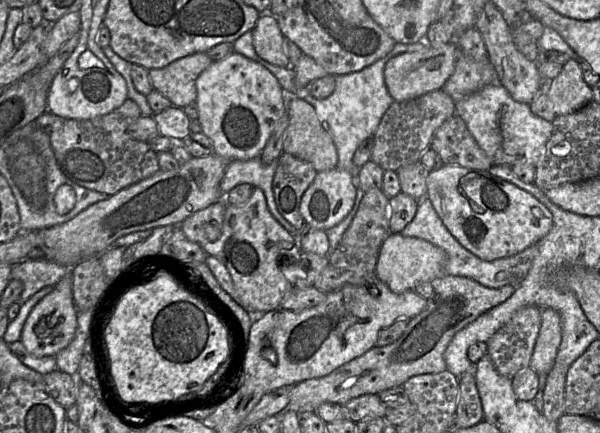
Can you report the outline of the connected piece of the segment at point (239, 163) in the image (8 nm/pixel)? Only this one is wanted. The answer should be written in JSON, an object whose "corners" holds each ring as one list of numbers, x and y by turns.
{"corners":[[260,158,229,161,220,183,221,199,226,201,226,195,242,183,262,189,269,211,297,242,298,230,280,214,275,203,272,184,276,169,277,160,270,164,264,164]]}

